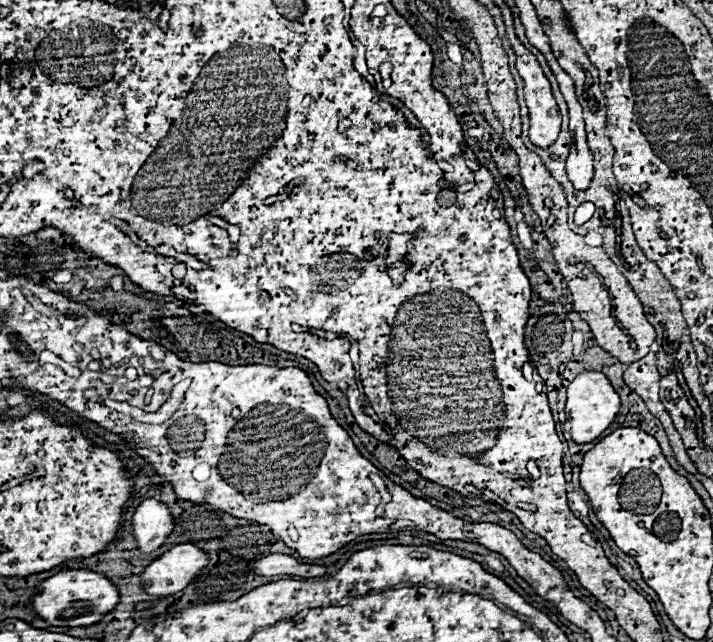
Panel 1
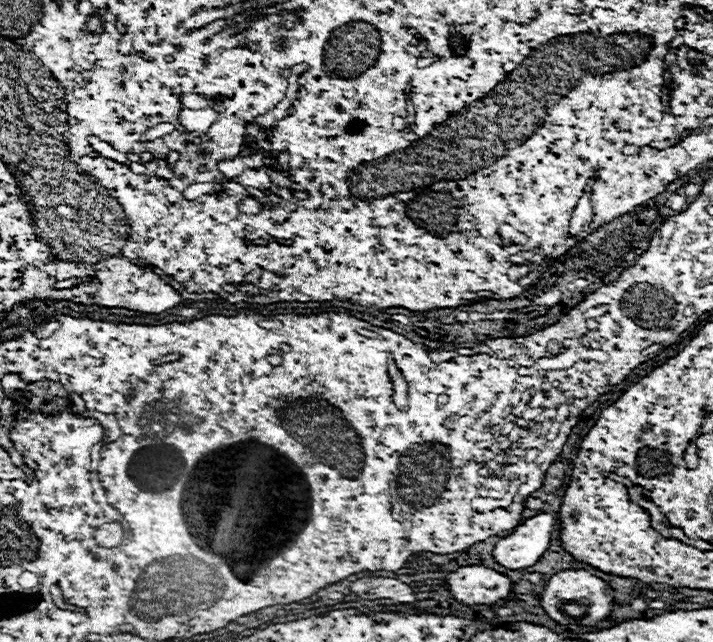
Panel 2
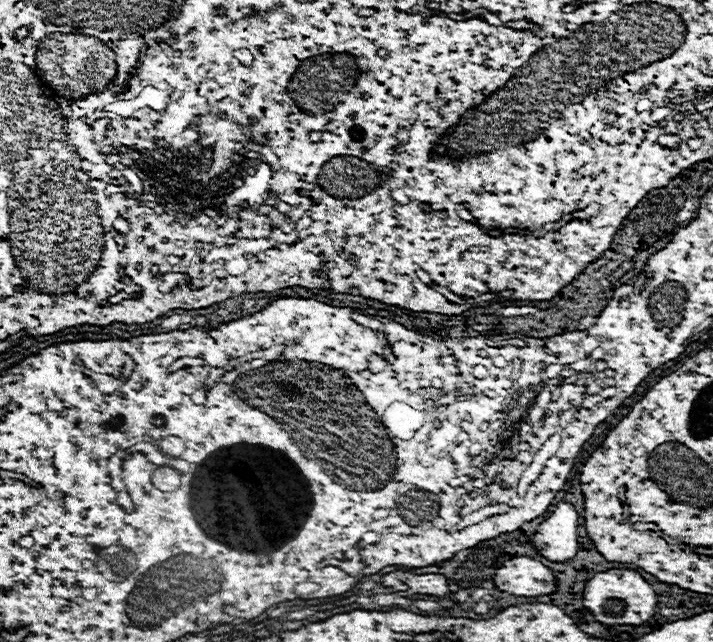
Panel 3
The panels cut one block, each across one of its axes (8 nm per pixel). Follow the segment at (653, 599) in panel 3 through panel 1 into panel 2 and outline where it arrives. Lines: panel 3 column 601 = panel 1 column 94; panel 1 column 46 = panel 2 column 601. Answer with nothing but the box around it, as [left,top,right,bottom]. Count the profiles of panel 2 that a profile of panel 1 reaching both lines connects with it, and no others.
[540,570,616,626]

